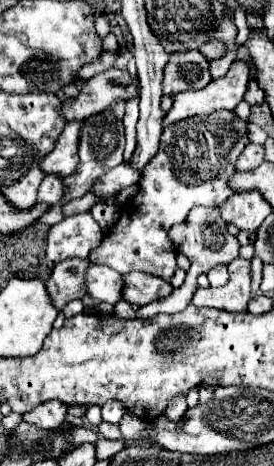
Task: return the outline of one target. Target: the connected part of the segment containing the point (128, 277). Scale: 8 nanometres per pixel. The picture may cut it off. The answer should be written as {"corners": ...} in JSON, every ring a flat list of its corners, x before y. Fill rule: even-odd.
{"corners":[[130,271,124,275,124,289,122,299,130,305,146,305,150,301,162,299,172,293,172,285,164,279,158,279,154,275]]}

